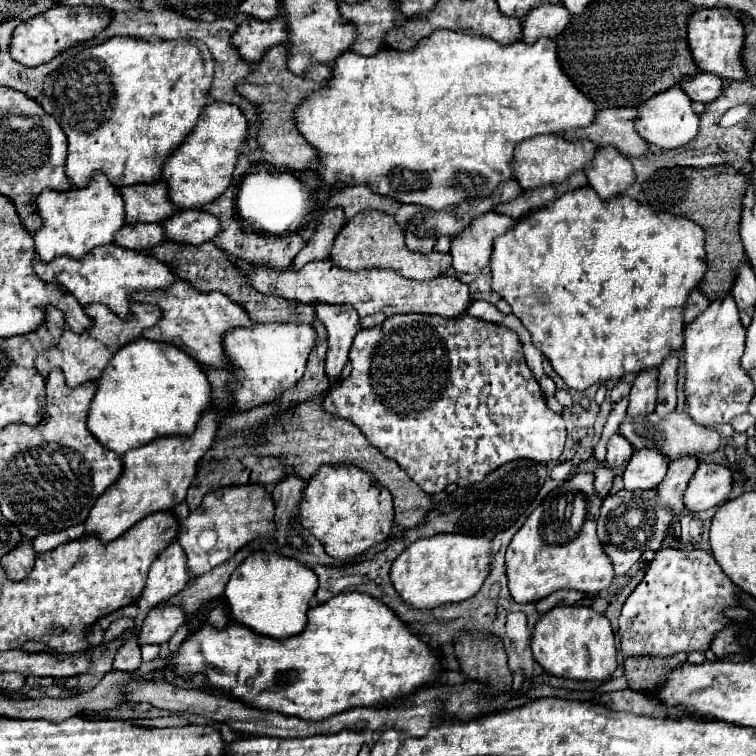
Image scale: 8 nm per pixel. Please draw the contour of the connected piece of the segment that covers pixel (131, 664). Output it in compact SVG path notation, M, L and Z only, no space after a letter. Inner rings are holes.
M131 638L119 648L113 668L123 670L123 672L135 672L139 666L141 666L141 650L139 650L139 644L135 642L135 638Z

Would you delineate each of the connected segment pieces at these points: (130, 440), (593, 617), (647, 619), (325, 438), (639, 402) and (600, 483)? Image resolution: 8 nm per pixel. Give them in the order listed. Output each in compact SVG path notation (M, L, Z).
M137 338L123 346L107 364L107 370L97 380L97 392L91 402L87 426L91 434L109 450L125 454L127 450L149 444L163 436L191 436L199 418L213 408L213 388L207 380L205 370L195 358L183 350L167 344L159 344L147 338Z
M557 606L543 614L533 628L531 650L535 662L557 678L567 680L609 680L617 668L615 636L609 620L587 606Z
M661 546L647 564L643 580L623 604L619 616L619 644L625 658L661 656L679 652L707 652L715 634L733 620L725 616L727 608L741 608L737 586L719 568L711 552L701 548Z
M315 396L315 398L299 404L295 410L279 414L279 418L273 416L265 426L265 438L255 448L249 448L245 444L247 432L239 432L223 442L217 442L203 456L203 460L199 464L197 480L191 484L189 494L187 494L189 508L195 512L201 506L201 498L217 486L229 486L229 484L273 486L285 476L287 470L295 470L301 478L309 480L323 464L329 464L329 466L353 464L353 466L369 472L371 476L375 476L375 480L393 494L395 522L401 528L407 530L407 528L415 528L415 526L423 524L429 508L435 510L435 502L431 502L431 496L425 494L395 460L383 456L379 452L379 448L371 446L367 442L365 434L355 424L323 412L321 398L323 396Z
M647 370L637 376L627 406L627 418L649 416L657 404L657 370Z
M599 466L595 472L595 492L599 498L605 498L611 490L611 484L613 484L613 470L607 468L607 466Z

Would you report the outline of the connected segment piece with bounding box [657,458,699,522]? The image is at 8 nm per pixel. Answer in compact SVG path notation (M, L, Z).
M681 458L679 462L669 462L667 476L657 486L659 502L663 502L663 506L667 506L671 510L675 522L681 516L681 512L685 510L683 494L687 490L687 482L691 480L691 476L697 470L697 464L699 462L695 462L695 458Z

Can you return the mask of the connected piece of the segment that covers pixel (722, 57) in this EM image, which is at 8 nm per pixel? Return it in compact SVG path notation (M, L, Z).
M697 10L687 22L687 38L695 64L701 72L711 72L723 80L747 78L741 56L745 48L745 28L733 10Z

